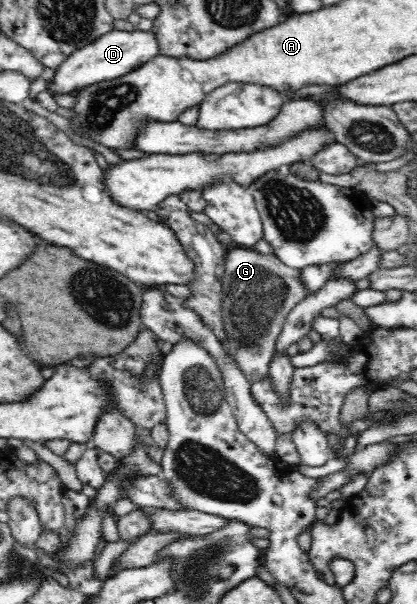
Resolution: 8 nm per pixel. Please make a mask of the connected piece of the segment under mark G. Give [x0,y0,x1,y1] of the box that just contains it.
[219,247,305,384]

